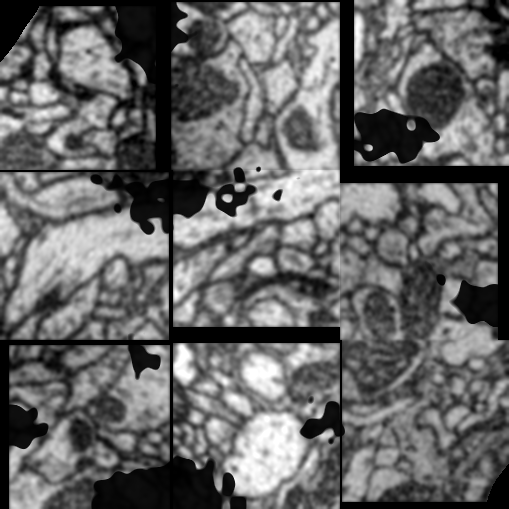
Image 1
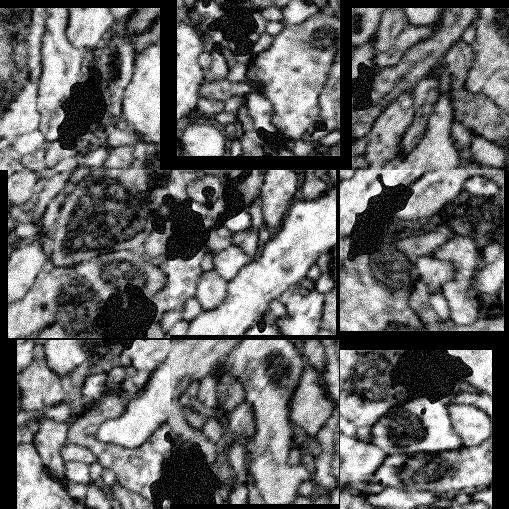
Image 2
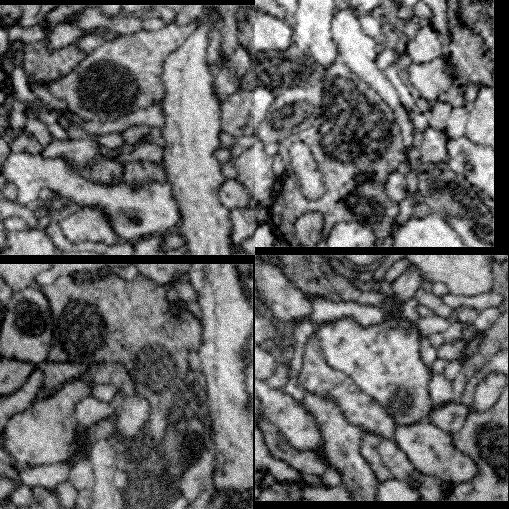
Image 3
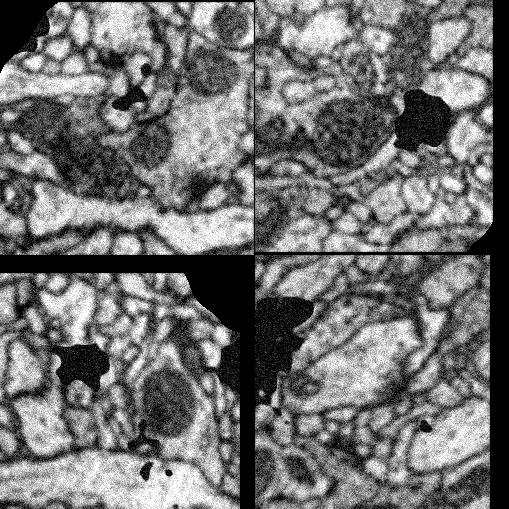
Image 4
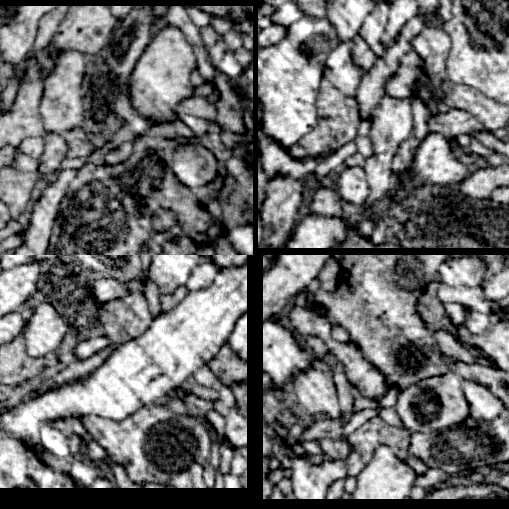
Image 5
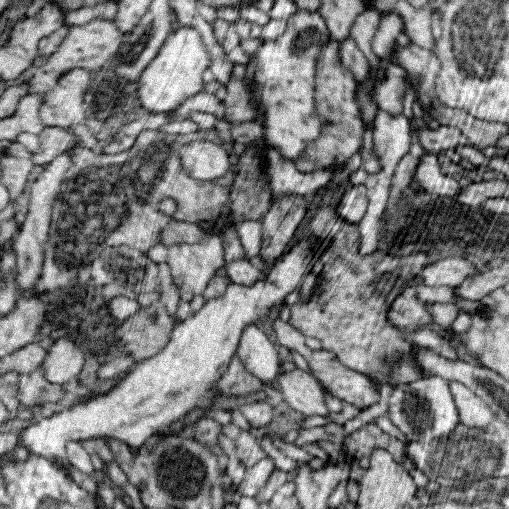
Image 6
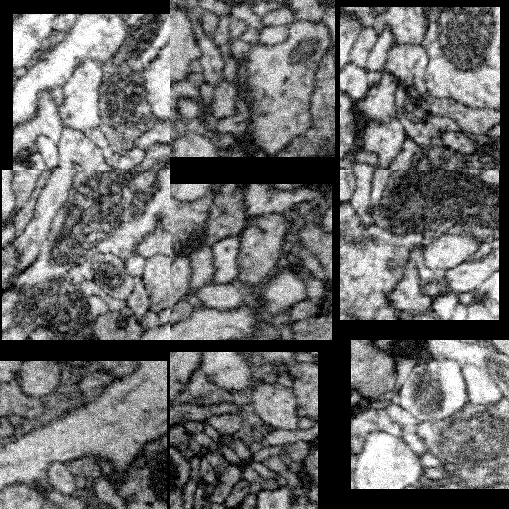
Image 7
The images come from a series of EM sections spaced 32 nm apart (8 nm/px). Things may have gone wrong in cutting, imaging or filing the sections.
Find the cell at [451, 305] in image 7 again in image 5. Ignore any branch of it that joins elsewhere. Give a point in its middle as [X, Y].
[457, 312]

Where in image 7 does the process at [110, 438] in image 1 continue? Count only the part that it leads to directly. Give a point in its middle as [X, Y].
[285, 17]

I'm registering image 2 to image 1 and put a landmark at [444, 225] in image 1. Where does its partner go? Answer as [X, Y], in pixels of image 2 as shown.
[107, 406]

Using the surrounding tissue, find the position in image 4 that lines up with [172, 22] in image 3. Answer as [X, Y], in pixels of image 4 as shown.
[226, 474]

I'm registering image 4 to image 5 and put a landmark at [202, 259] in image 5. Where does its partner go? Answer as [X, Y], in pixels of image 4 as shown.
[299, 14]

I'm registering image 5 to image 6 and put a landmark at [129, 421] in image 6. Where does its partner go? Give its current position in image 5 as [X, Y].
[111, 399]

